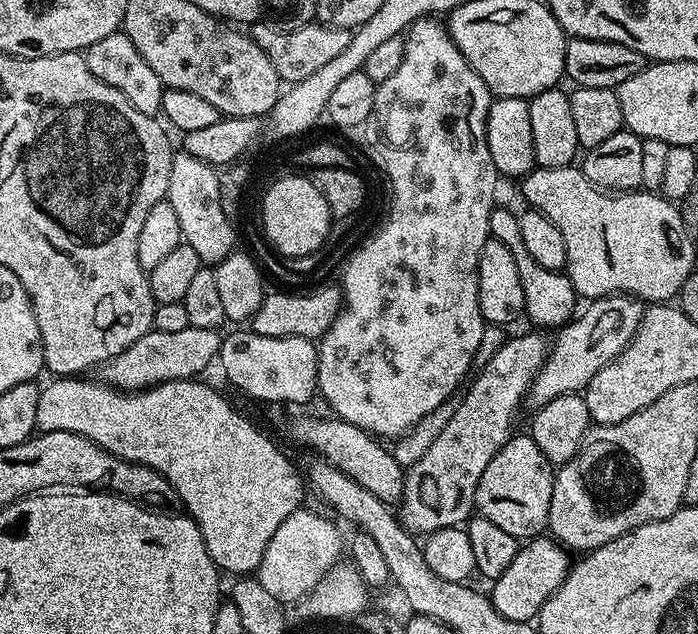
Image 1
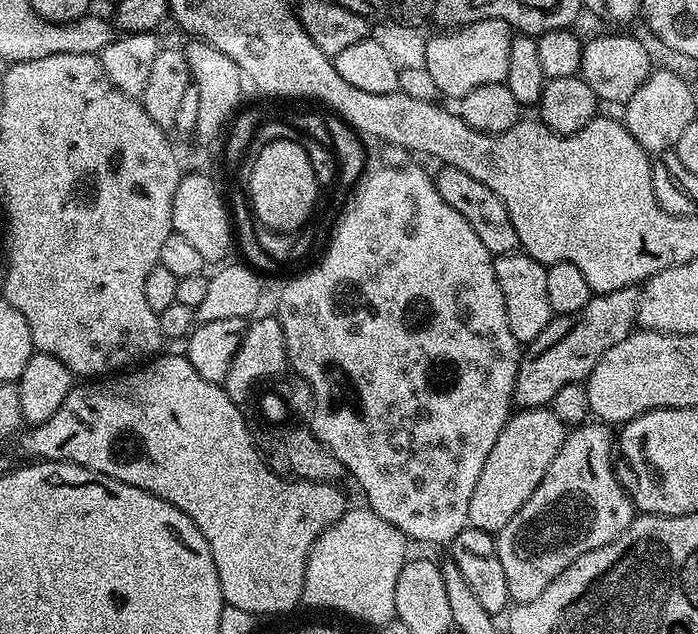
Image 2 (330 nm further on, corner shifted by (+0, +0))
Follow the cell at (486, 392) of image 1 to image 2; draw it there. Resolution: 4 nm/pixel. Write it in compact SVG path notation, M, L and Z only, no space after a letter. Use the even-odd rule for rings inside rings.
M633 286L622 290L610 290L609 292L595 293L582 310L574 310L574 314L565 316L553 315L552 321L523 349L518 366L518 378L514 386L512 399L517 409L543 408L551 405L554 394L562 390L567 384L578 384L587 381L588 375L598 366L598 358L610 350L610 346L618 346L622 338L631 336L637 327L636 315L638 314L638 302L640 301L640 288Z

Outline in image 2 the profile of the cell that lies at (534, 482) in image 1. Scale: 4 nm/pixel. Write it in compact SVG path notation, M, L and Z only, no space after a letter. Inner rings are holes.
M551 407L513 411L504 424L502 434L498 434L498 442L494 442L490 449L482 474L478 474L474 495L470 498L469 525L493 534L501 532L506 522L510 522L510 518L526 506L530 494L538 490L538 482L546 478L550 462L554 462L558 450L562 450L565 435L566 425L552 413Z

